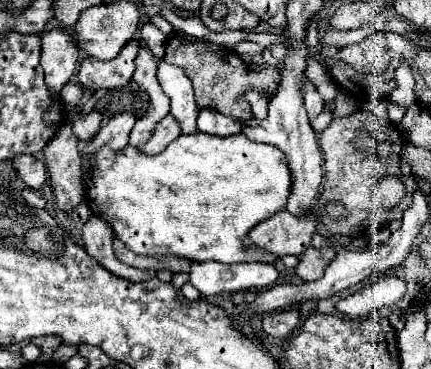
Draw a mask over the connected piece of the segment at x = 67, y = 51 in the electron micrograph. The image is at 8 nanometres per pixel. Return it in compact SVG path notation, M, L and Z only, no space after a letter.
M60 28L48 30L42 34L42 52L40 52L40 66L46 74L46 86L50 98L60 98L62 86L74 74L78 60L78 50L72 42L72 36Z

